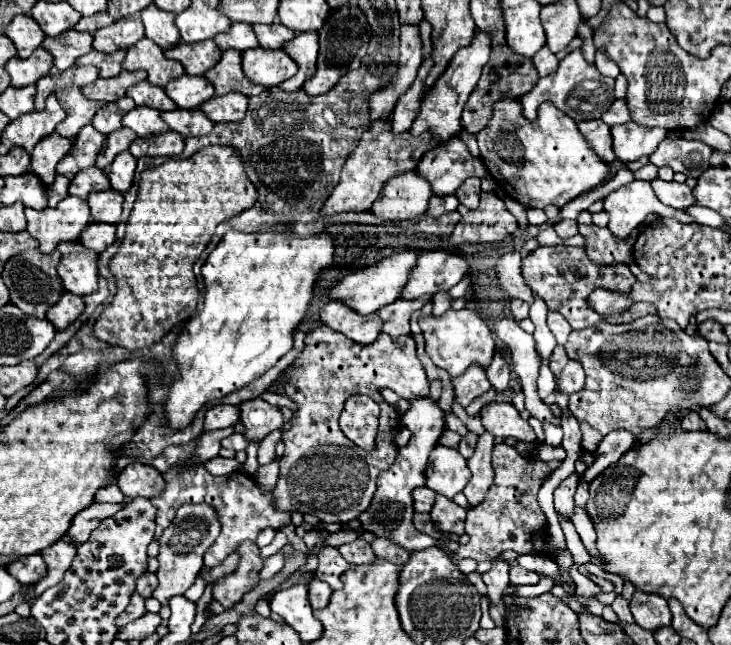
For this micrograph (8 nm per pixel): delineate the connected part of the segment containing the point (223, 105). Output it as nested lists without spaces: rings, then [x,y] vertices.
[[[226,93],[222,97],[212,97],[200,109],[214,121],[214,123],[232,123],[232,121],[242,121],[246,115],[248,107],[248,97],[242,93]]]

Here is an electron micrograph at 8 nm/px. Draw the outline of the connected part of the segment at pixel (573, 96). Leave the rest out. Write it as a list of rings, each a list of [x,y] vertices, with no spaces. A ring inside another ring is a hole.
[[[576,49],[576,51],[572,51],[570,55],[566,55],[566,57],[560,61],[556,73],[550,73],[548,77],[538,79],[538,83],[534,85],[534,89],[532,89],[530,93],[526,93],[526,95],[520,99],[524,117],[526,117],[528,121],[534,121],[534,119],[536,119],[538,105],[544,103],[544,101],[554,103],[560,111],[564,111],[564,113],[566,113],[568,117],[572,117],[576,123],[588,121],[588,119],[600,119],[600,117],[608,111],[608,107],[614,103],[614,79],[602,77],[596,67],[592,67],[592,65],[588,65],[588,63],[584,61],[582,51]],[[582,81],[602,83],[606,91],[596,91],[596,87],[598,87],[596,83],[590,85],[590,91],[582,91]]]

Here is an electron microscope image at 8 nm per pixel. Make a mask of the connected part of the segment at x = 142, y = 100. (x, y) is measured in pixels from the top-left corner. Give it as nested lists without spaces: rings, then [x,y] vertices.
[[[148,81],[132,85],[132,89],[128,89],[126,95],[132,97],[136,101],[136,105],[146,105],[146,107],[152,107],[152,109],[158,109],[158,111],[176,109],[176,103],[164,93],[164,89],[150,85]]]

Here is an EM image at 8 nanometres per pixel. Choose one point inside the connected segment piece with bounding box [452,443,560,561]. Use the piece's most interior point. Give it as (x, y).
(509, 516)

